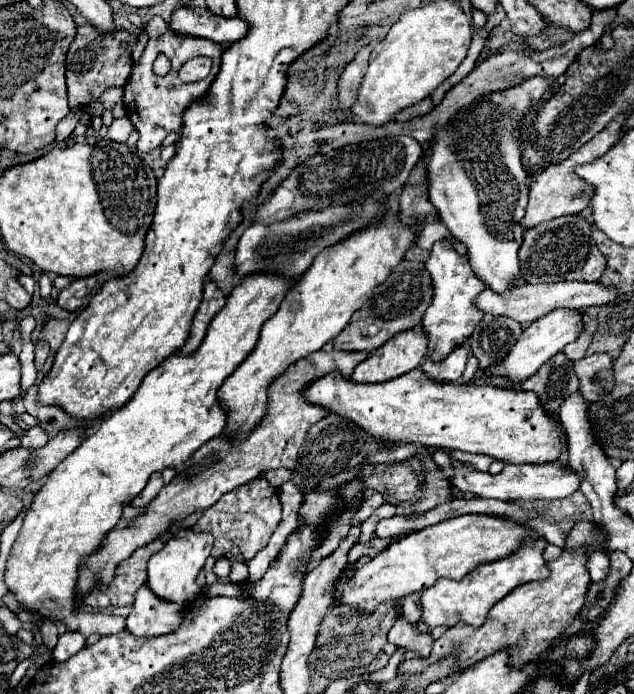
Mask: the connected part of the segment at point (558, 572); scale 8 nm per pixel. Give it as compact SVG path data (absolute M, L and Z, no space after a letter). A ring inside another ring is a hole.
M580 521L568 533L562 555L548 563L548 569L552 571L548 579L524 583L510 591L490 609L490 615L480 627L470 627L464 623L460 623L458 627L450 627L438 641L434 641L428 659L408 659L400 663L400 673L420 673L422 667L426 667L426 663L434 663L434 659L440 659L442 655L446 655L446 651L454 651L454 647L462 651L462 669L474 665L476 661L482 661L484 657L496 653L502 647L510 649L512 665L516 667L538 659L542 653L550 649L554 639L564 635L566 627L576 619L578 611L584 605L586 593L592 585L590 573L586 569L588 551L610 553L608 537L606 531L602 531L602 527L598 527L594 521Z

